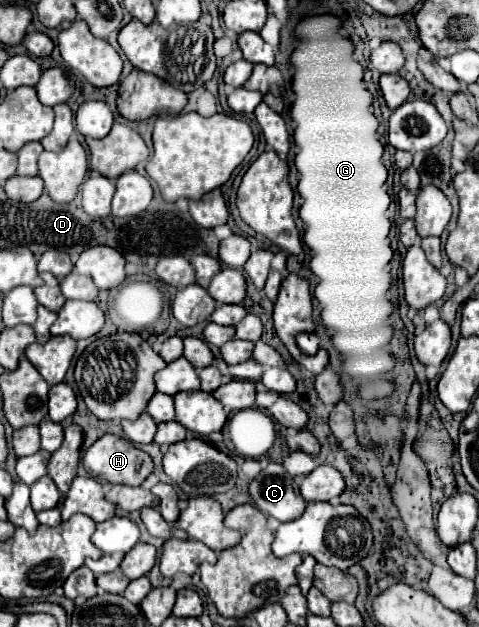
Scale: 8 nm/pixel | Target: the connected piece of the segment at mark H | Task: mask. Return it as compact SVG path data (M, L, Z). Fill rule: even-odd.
M115 434L101 436L83 456L83 466L95 480L109 484L141 486L153 472L153 460L147 452L135 448L129 440Z

